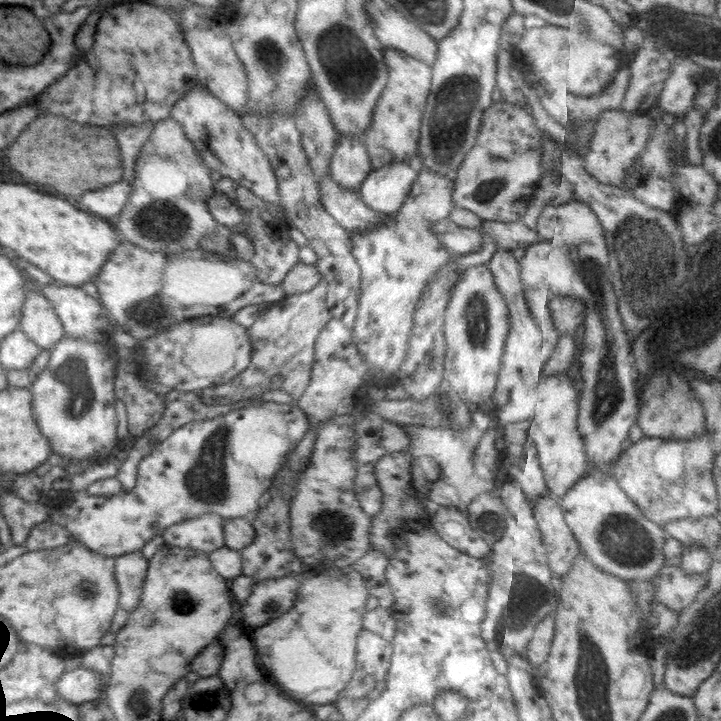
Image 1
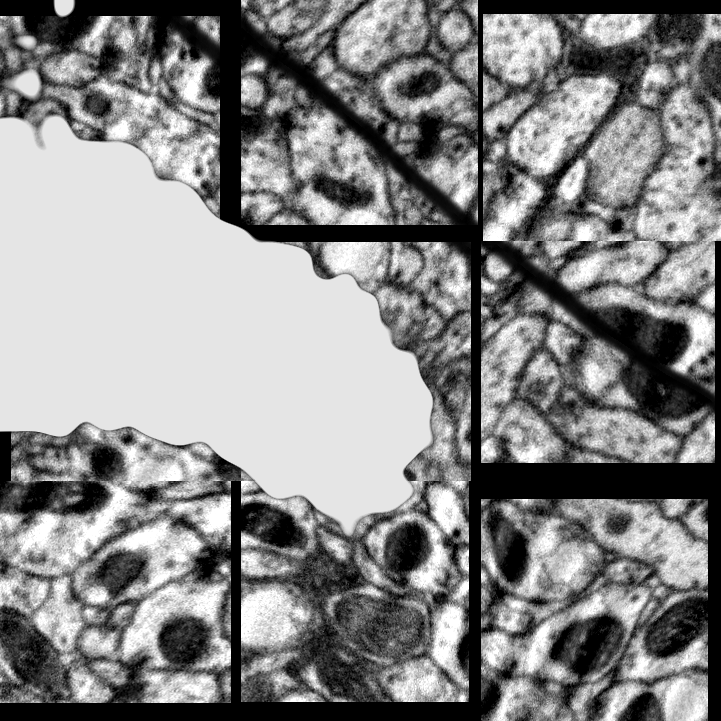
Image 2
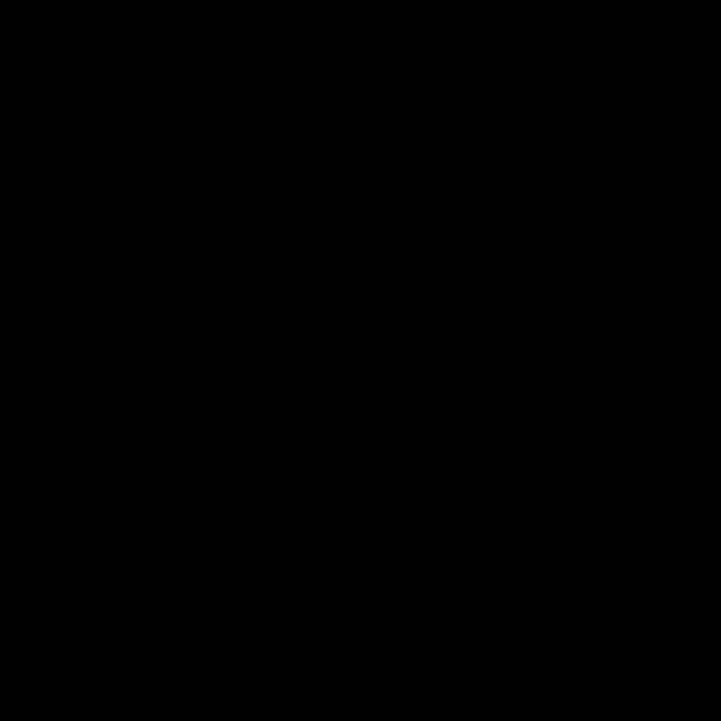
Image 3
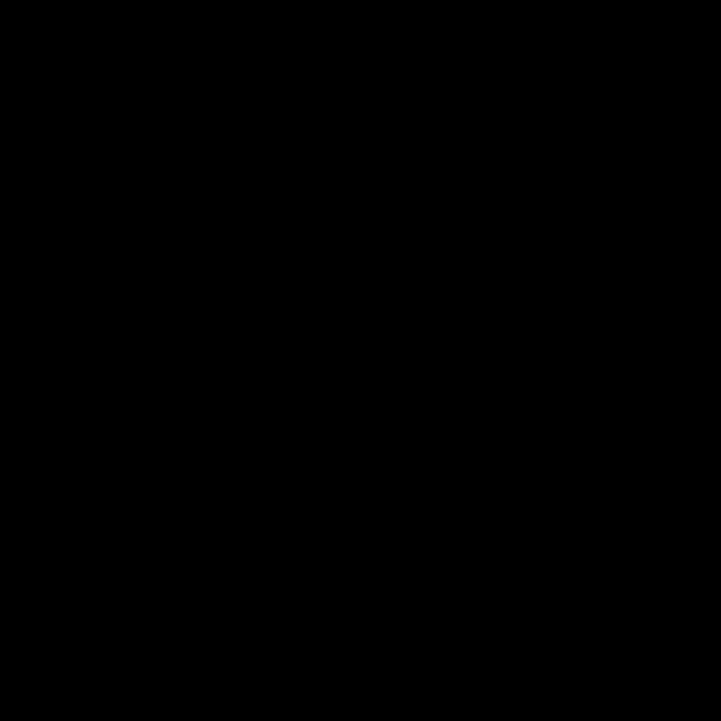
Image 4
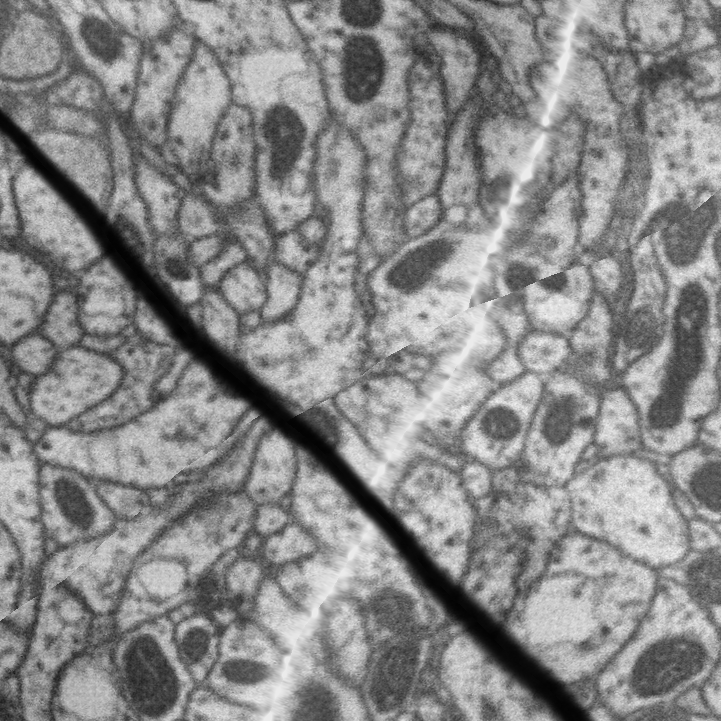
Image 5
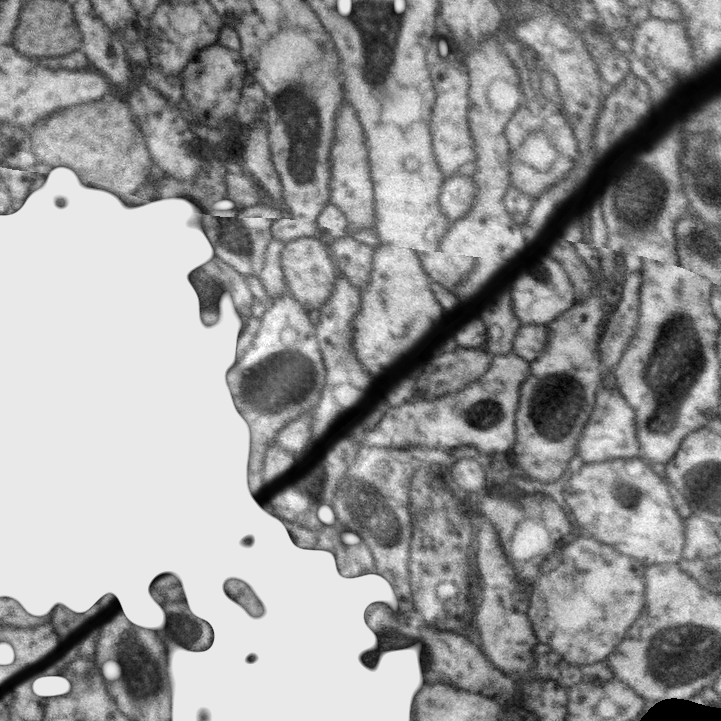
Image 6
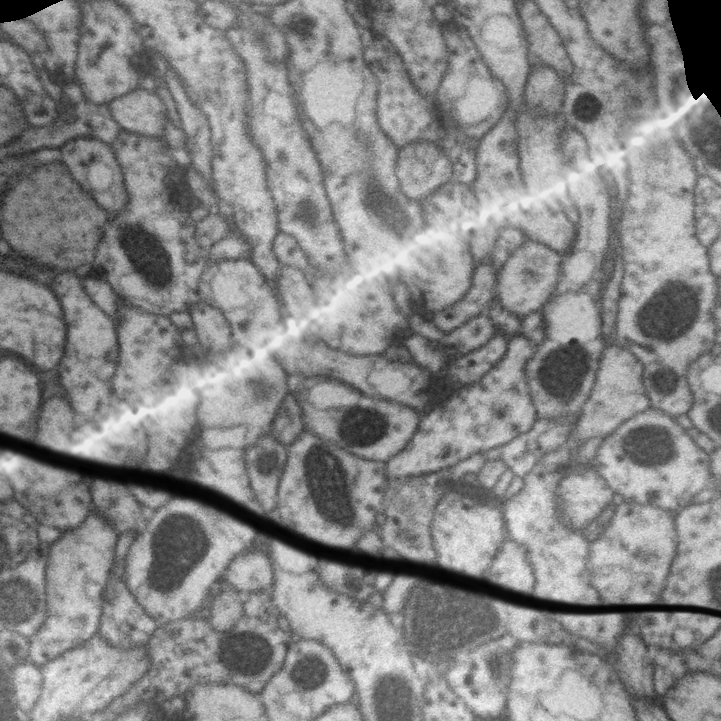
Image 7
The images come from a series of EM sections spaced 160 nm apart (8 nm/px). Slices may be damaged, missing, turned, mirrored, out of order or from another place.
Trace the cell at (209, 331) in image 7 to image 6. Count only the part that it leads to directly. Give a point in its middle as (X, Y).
(273, 282)

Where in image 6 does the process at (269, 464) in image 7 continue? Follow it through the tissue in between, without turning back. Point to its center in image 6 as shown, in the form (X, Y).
(279, 464)

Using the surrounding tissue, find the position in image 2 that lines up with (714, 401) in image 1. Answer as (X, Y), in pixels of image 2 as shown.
(247, 659)

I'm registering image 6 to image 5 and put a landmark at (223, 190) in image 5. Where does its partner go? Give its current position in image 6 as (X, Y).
(250, 165)

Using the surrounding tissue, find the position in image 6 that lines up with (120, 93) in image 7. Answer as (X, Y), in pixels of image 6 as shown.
(187, 43)

